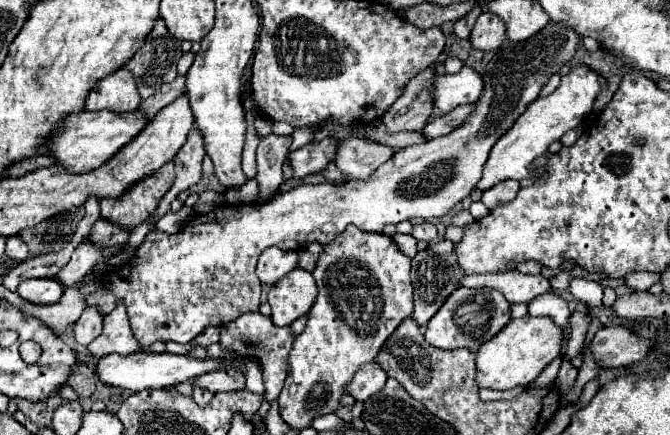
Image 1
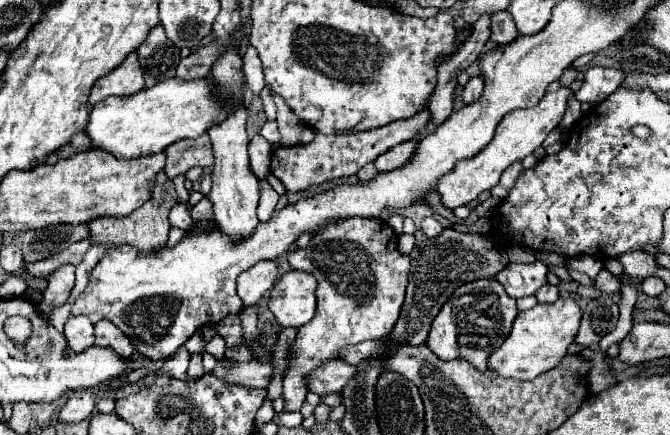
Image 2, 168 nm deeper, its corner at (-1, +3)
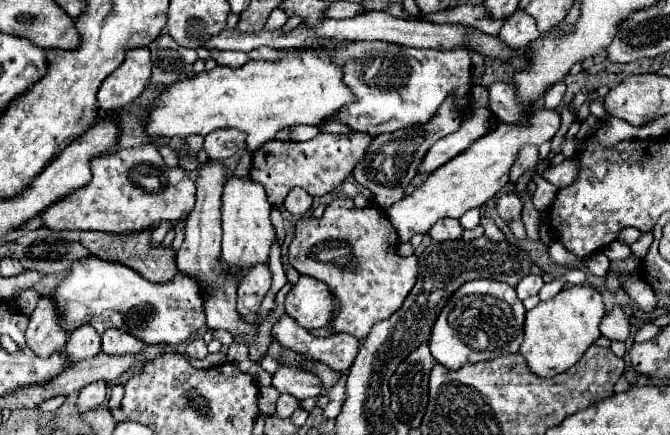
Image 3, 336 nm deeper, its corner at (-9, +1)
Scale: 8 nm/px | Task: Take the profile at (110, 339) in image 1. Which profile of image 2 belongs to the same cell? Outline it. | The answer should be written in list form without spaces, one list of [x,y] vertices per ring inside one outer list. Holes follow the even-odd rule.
[[[105,320],[95,324],[95,346],[107,346],[125,360],[133,356],[133,346],[127,340],[127,336],[115,324],[105,322]]]

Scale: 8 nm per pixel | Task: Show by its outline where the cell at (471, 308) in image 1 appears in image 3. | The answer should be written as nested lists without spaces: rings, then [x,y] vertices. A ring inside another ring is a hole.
[[[471,280],[445,304],[431,332],[429,348],[439,364],[449,370],[459,370],[465,364],[515,354],[523,340],[523,322],[525,308],[513,286],[497,280]]]

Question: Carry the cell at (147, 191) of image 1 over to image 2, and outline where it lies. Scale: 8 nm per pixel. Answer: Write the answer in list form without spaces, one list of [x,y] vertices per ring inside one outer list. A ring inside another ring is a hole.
[[[159,172],[157,174],[157,184],[153,188],[151,202],[145,202],[143,208],[135,210],[135,214],[129,214],[127,218],[97,218],[97,220],[91,220],[89,222],[89,238],[91,238],[91,244],[97,244],[97,246],[129,244],[129,246],[137,248],[141,254],[151,254],[151,252],[163,248],[165,242],[167,242],[167,234],[169,234],[167,214],[169,214],[169,210],[175,204],[177,204],[175,186],[173,186],[171,178],[167,178],[165,172]]]

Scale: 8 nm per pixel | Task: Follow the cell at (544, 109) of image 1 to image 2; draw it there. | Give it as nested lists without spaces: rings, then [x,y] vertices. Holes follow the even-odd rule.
[[[559,88],[557,92],[547,92],[537,106],[513,110],[511,114],[507,114],[507,118],[499,122],[499,130],[495,130],[493,142],[489,142],[475,158],[465,158],[463,162],[459,162],[459,166],[455,166],[455,170],[451,170],[451,174],[443,174],[443,178],[439,178],[437,194],[441,196],[441,204],[445,208],[455,210],[459,206],[475,202],[481,192],[497,186],[501,172],[515,160],[523,160],[525,156],[533,154],[533,150],[539,148],[547,138],[547,134],[561,122],[569,94],[571,88]]]

